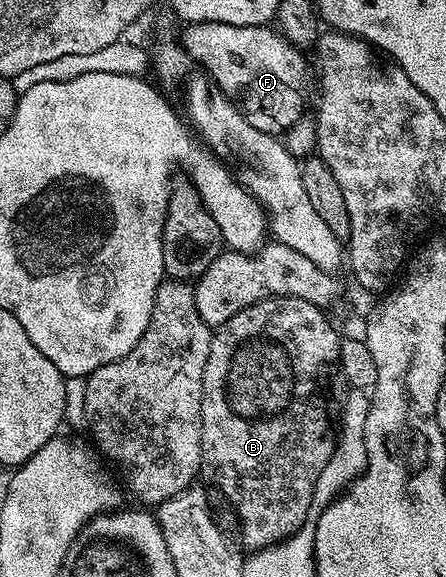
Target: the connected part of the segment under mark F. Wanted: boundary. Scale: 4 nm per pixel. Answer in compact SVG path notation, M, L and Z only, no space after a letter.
M197 21L184 29L187 30L181 36L181 44L192 62L203 68L200 70L241 110L245 119L257 127L257 131L283 135L293 127L293 123L305 116L306 109L303 108L307 105L307 61L303 58L304 52L300 46L288 41L278 28L270 24L233 27L229 23Z

